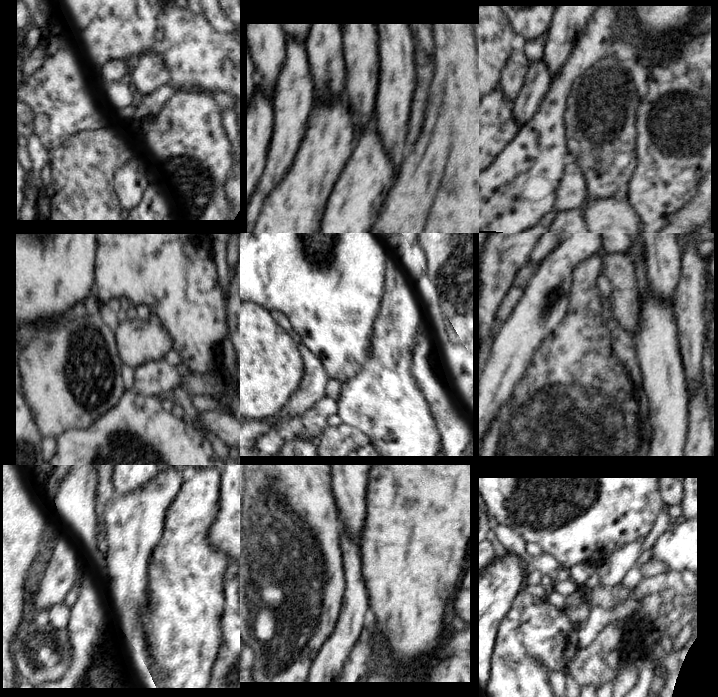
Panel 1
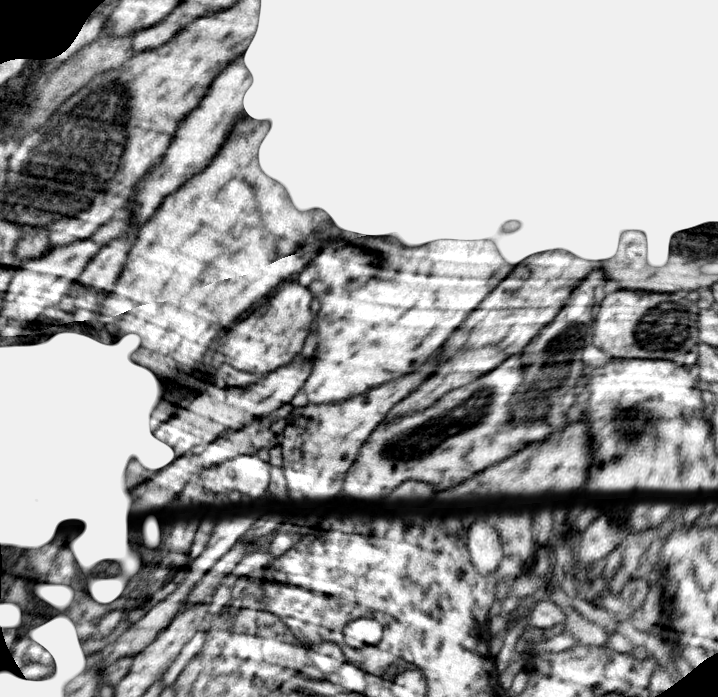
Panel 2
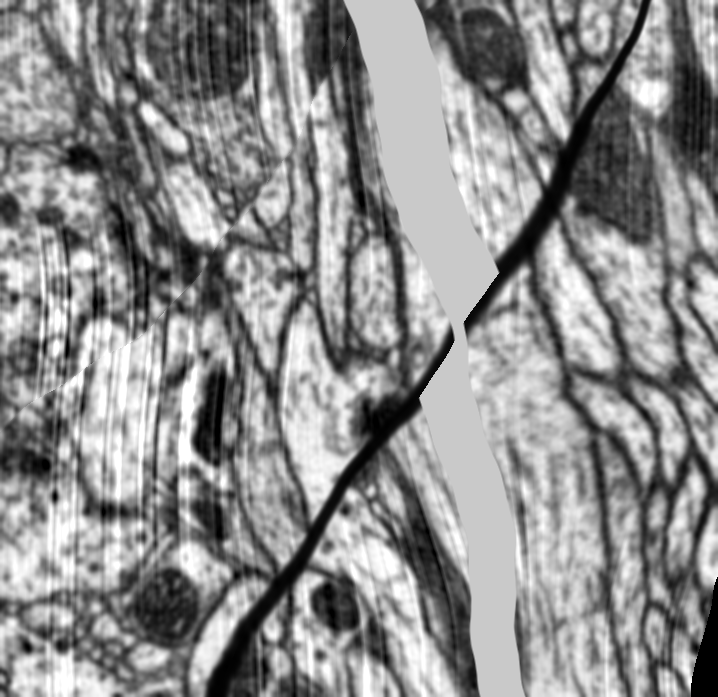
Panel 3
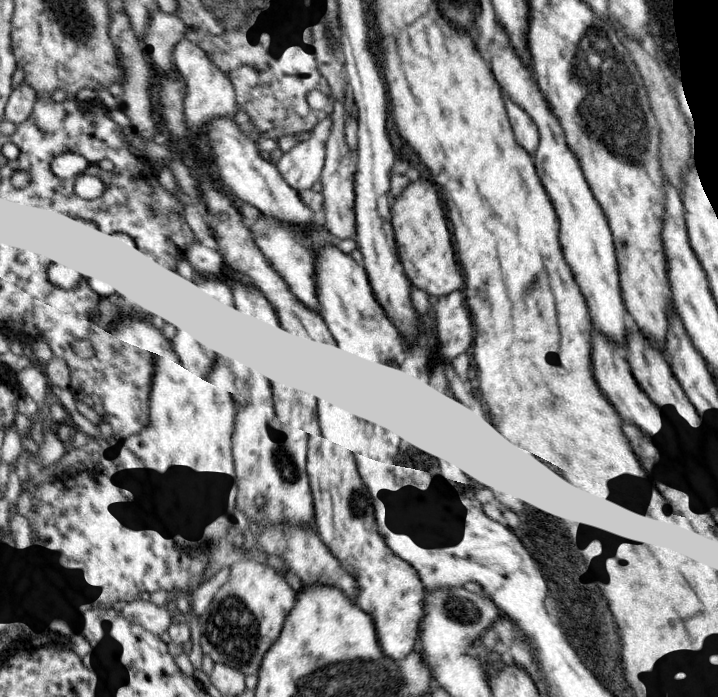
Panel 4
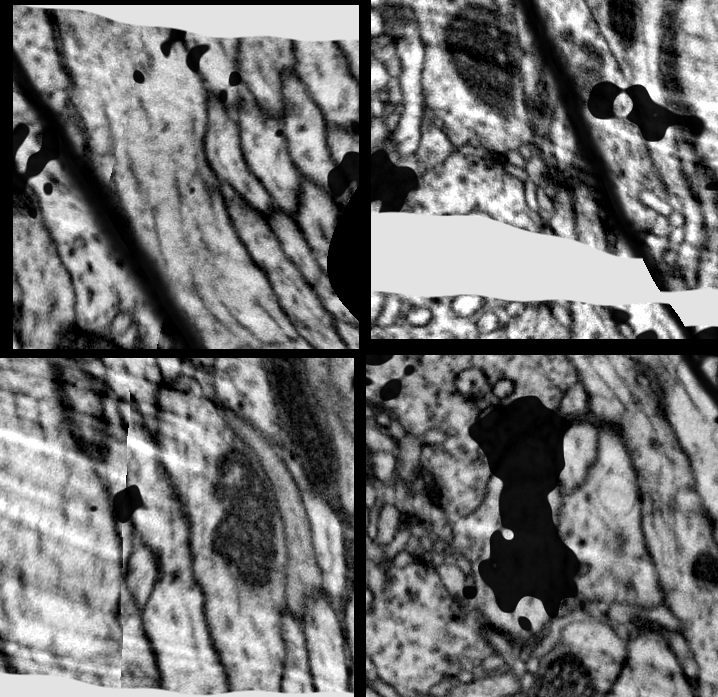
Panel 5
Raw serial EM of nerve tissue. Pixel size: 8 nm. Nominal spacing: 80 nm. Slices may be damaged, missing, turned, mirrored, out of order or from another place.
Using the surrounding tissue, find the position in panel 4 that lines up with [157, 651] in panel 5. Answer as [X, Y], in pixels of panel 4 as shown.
[554, 202]

